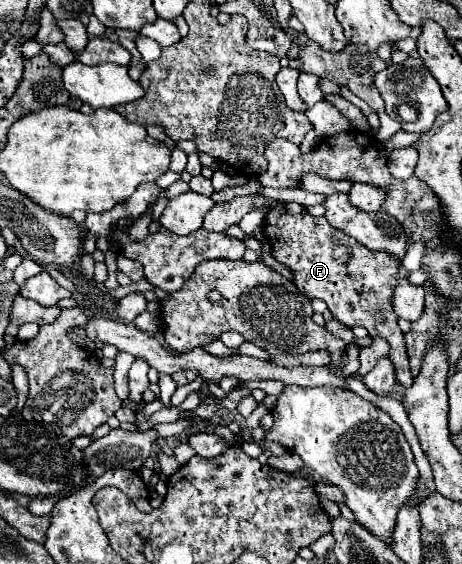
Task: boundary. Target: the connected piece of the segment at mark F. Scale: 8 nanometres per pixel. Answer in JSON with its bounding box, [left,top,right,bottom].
[203,196,413,388]

